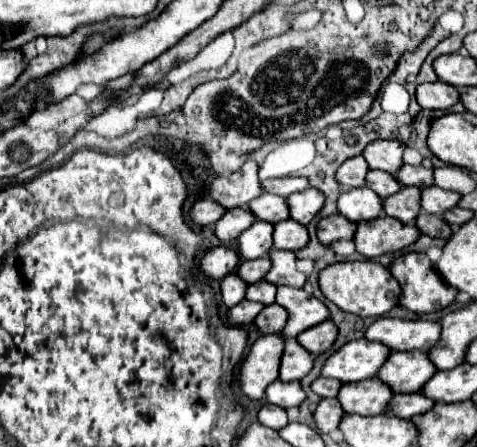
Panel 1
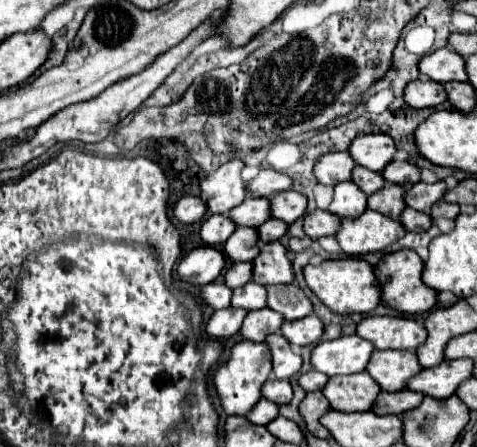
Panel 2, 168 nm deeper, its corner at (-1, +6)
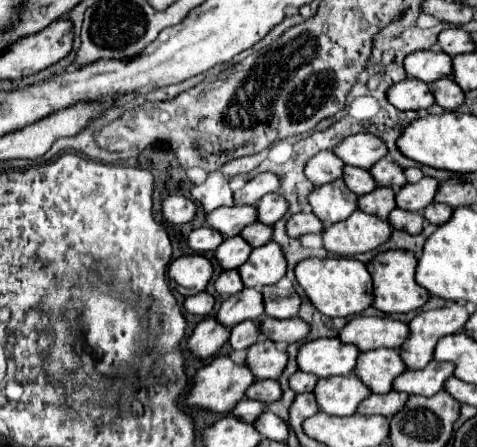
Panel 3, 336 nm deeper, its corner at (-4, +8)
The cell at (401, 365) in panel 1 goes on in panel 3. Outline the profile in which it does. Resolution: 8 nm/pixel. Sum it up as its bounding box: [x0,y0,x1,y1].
[354,348,404,394]

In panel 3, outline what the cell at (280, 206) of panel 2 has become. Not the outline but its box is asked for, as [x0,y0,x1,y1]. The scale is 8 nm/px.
[256,192,288,226]

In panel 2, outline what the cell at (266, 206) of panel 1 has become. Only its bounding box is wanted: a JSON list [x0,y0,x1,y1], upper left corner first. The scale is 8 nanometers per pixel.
[227,198,269,228]

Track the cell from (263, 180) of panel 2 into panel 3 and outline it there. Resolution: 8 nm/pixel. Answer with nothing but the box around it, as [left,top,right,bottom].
[234,172,280,204]

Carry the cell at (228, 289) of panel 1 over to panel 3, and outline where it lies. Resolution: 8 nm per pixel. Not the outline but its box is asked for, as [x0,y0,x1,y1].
[184,292,216,316]

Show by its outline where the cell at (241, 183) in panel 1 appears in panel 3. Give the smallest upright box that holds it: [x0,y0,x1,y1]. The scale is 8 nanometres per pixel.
[192,170,234,212]

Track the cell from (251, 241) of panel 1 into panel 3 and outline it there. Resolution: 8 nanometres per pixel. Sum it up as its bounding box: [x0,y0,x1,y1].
[216,236,252,270]

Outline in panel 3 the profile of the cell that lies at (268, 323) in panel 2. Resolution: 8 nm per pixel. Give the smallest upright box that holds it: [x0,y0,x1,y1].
[230,320,260,350]

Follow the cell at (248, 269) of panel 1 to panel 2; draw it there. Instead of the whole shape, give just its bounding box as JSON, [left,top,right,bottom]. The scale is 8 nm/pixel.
[225,262,253,290]

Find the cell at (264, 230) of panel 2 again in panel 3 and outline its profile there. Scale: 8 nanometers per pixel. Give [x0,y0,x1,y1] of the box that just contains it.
[240,222,274,248]

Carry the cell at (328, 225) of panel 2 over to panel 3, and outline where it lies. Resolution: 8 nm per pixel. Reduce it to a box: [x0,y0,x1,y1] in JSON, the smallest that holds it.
[286,212,324,238]

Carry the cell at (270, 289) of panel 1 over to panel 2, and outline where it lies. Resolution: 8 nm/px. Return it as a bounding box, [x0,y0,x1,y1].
[231,282,267,312]

